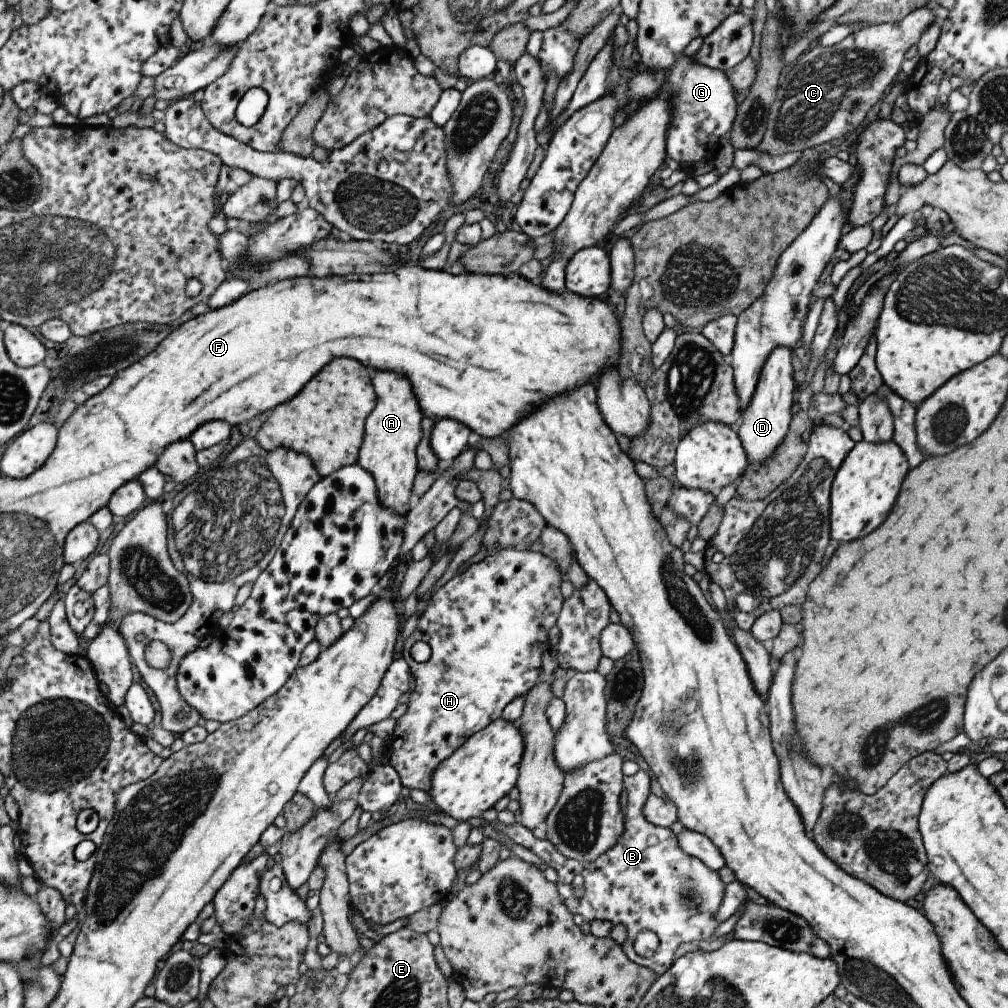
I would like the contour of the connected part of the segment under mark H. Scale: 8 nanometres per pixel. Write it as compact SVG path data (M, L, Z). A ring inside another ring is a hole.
M500 549L494 554L486 556L477 562L477 564L471 564L468 568L461 572L461 574L456 574L449 580L445 582L443 586L439 586L435 592L432 592L429 602L427 602L427 607L424 612L418 617L417 625L415 629L407 639L404 640L403 645L398 651L398 656L402 657L407 664L410 676L413 679L413 690L409 693L407 708L403 712L402 716L397 718L395 722L395 728L391 735L384 741L384 759L383 763L391 766L397 775L399 776L400 784L409 790L421 790L422 792L427 792L429 790L429 778L433 774L435 766L439 766L441 760L449 757L469 736L476 734L486 728L491 722L499 719L501 717L502 711L509 702L513 701L513 698L524 698L524 696L539 682L541 679L541 656L543 652L549 648L547 630L552 626L556 625L556 620L560 612L562 603L564 602L563 596L560 592L560 584L563 581L561 576L559 576L559 570L555 570L555 565L551 562L551 559L539 552L530 552L528 549L517 550L517 549ZM416 641L422 641L429 646L431 650L431 656L426 662L417 663L413 661L410 654L410 648Z

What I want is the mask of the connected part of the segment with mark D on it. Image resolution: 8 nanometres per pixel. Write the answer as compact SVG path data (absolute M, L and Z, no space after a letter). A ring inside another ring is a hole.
M777 346L769 352L761 366L751 402L735 427L748 463L765 462L787 433L792 418L791 407L794 405L793 393L798 389L793 383L791 353L785 346Z

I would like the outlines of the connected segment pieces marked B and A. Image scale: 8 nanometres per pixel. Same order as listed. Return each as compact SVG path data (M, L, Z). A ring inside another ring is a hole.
M641 769L637 770L633 776L623 777L623 790L625 790L625 798L627 798L623 831L609 850L599 854L599 857L591 860L591 862L577 862L577 860L565 858L563 854L559 854L555 850L555 846L551 842L548 842L546 839L539 840L535 838L532 832L524 828L519 822L515 822L511 826L503 826L501 823L496 825L497 830L503 832L509 840L531 851L546 866L552 868L557 873L557 892L567 911L573 917L577 920L601 920L611 922L613 925L621 924L627 932L625 942L620 945L625 957L630 962L651 970L658 977L671 966L673 953L681 943L707 941L715 932L721 923L717 922L715 912L717 912L717 908L721 904L725 884L723 884L717 871L709 870L701 860L685 854L679 848L676 835L671 830L653 826L653 824L650 824L643 818L643 804L645 804L647 796L651 794L649 783L649 774ZM577 875L583 879L583 895L581 897L573 895L572 880ZM645 930L653 932L659 940L659 946L655 948L654 955L650 958L640 958L635 954L635 950L633 950L635 934Z
M375 372L371 376L375 392L375 407L364 423L364 434L355 464L371 476L375 484L376 498L381 506L395 514L406 516L408 498L412 494L412 482L418 474L415 448L421 440L422 414L411 394L407 378L395 372Z

